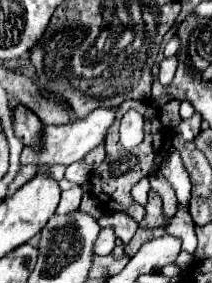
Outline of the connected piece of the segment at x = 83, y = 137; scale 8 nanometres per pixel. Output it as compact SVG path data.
M97 107L95 111L91 111L87 117L83 119L73 119L71 123L67 125L49 125L43 129L45 133L45 141L43 141L43 151L41 153L35 153L31 151L31 147L25 147L23 153L21 153L21 163L33 163L33 165L55 165L55 163L63 163L63 165L71 165L75 161L81 161L89 151L93 151L97 145L101 145L105 141L105 135L109 131L109 127L113 125L115 117L117 117L117 107L111 107L111 109L103 109L103 107Z

